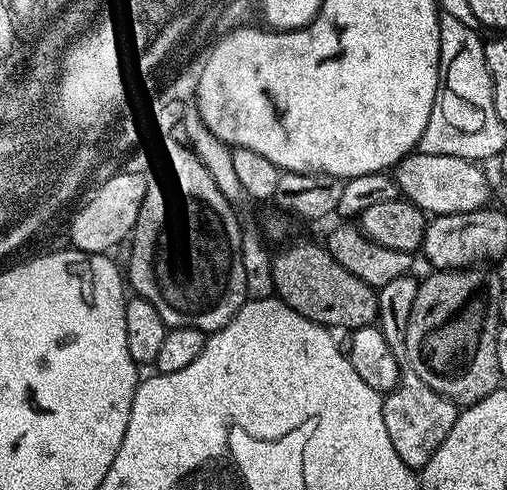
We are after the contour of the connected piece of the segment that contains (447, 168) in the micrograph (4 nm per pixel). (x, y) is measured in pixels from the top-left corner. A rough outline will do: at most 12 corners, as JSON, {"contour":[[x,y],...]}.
{"contour":[[408,154],[395,167],[402,195],[426,215],[486,209],[476,161]]}

